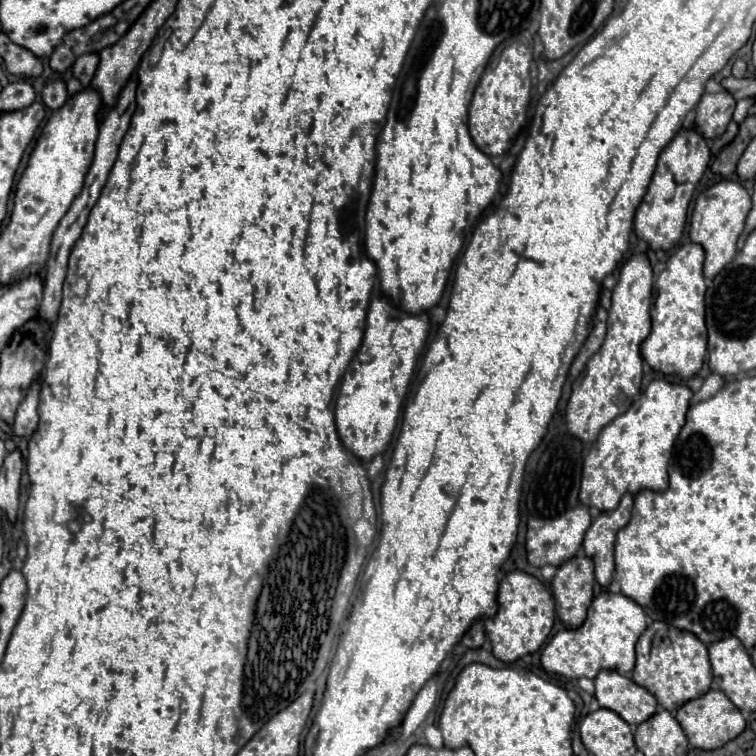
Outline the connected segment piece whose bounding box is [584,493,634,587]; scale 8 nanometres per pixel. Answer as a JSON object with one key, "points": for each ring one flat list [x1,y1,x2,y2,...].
{"points":[[626,493,618,507,612,511,602,511,584,535,584,553,594,561,596,581,608,587,614,573,614,537,630,521,630,511,634,505,634,495]]}

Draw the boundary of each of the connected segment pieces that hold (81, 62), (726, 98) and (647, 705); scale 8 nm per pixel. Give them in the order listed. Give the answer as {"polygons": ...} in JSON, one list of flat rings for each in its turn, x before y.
{"polygons":[[[92,53,92,55,82,55,76,59,74,63,74,75,80,79,80,83,84,87,90,85,92,81,92,75,96,73,96,63,100,63,100,57,98,53]],[[720,91,714,95,704,95,696,109,696,129,704,133,708,141,718,139,726,133,728,123,732,121,732,113,736,107,736,99,728,91]],[[602,669,594,683,600,707,612,709,630,725,638,725,656,713,656,699,644,687,612,669]]]}

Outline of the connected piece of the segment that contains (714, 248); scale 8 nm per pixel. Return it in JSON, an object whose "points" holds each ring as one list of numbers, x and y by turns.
{"points":[[730,179,718,181,706,193,698,195,690,221,690,239,694,243,700,243,706,251,706,261,704,261,706,277,718,275,736,255,736,243,740,233,744,231,744,223,750,209,752,209,752,199,738,181]]}

